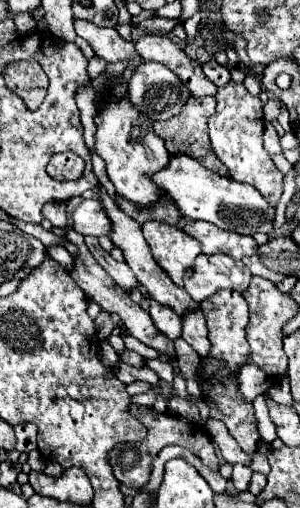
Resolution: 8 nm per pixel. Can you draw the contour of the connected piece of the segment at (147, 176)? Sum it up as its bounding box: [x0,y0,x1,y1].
[96,94,170,208]

